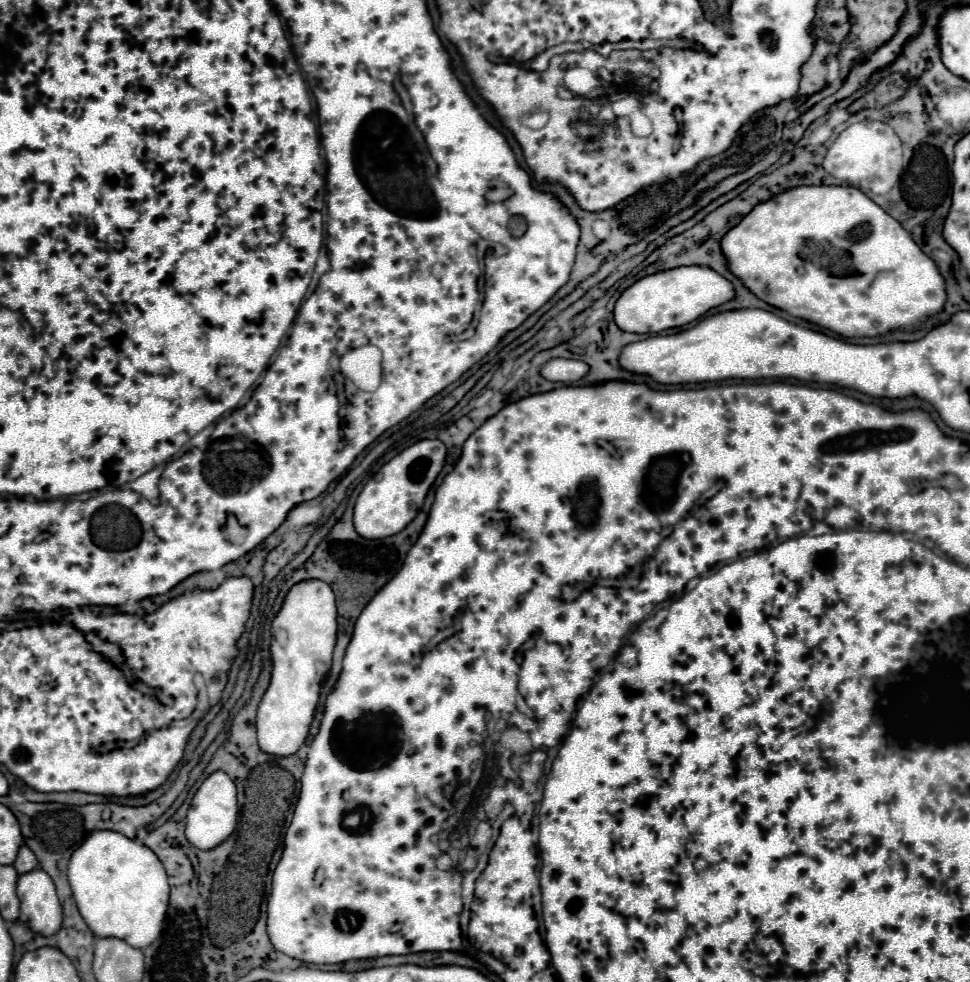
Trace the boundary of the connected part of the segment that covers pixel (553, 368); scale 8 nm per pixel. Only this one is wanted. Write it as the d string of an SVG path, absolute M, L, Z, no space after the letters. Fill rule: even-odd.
M550 359L546 365L540 367L540 375L548 381L562 381L574 383L588 373L588 365L584 361L574 359Z

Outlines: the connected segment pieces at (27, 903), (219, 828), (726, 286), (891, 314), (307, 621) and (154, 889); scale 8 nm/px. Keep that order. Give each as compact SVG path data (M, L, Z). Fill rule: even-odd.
M32 869L18 877L20 915L32 931L40 935L52 935L60 929L62 907L56 897L52 877L42 869Z
M214 771L204 779L196 795L192 797L188 815L186 815L186 837L198 849L212 849L224 841L236 829L238 803L236 803L236 785L224 771Z
M676 267L646 275L630 285L614 305L614 321L622 331L630 333L660 333L696 321L712 307L718 307L734 297L732 283L708 267Z
M802 185L786 189L768 201L758 203L748 215L744 215L740 223L722 237L720 249L728 269L758 299L842 337L874 337L890 329L912 329L928 315L942 311L946 301L944 279L934 261L920 251L920 247L894 217L882 211L860 189L850 185ZM806 239L828 241L838 249L848 251L856 273L850 277L834 277L824 269L802 261L798 257L798 245L802 245Z
M306 579L290 587L270 625L272 677L256 713L258 745L266 753L284 757L304 745L318 703L320 683L332 665L336 629L336 603L328 583Z
M92 831L72 853L68 881L74 901L94 935L120 937L138 949L150 945L162 929L168 909L168 877L156 853L116 831Z

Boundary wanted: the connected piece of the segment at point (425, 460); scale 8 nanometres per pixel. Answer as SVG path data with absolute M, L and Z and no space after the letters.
M422 439L390 459L362 489L354 505L354 527L364 539L390 537L400 533L418 513L428 489L438 477L446 447L438 439Z

